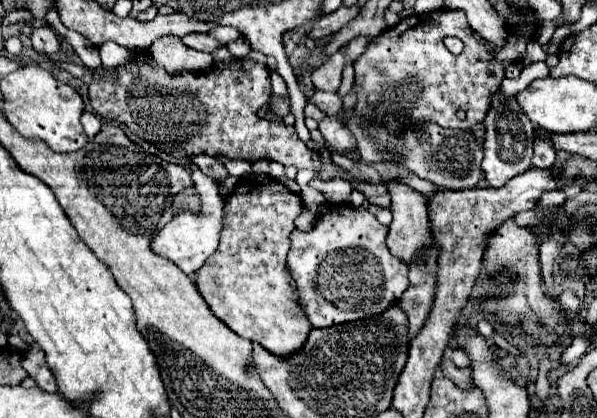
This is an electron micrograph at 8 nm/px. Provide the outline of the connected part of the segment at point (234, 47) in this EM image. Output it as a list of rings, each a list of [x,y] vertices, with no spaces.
[[[239,38],[239,40],[235,40],[235,42],[229,42],[229,44],[227,44],[227,50],[229,50],[233,56],[247,56],[247,52],[251,50],[251,46],[249,46],[249,42],[247,42],[245,38]]]

